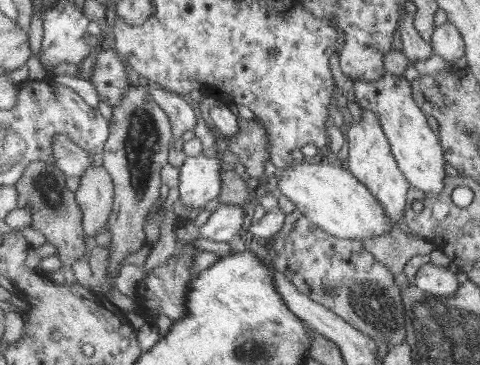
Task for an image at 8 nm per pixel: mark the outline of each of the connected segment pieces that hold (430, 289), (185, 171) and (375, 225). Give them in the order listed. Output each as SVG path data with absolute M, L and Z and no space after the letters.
M432 263L418 269L412 283L422 291L442 297L457 294L458 287L461 286L456 278L455 269L447 269Z
M198 156L195 159L188 158L185 165L180 168L180 200L188 208L200 210L208 202L220 199L223 192L222 166L220 159L214 156Z
M307 159L278 171L276 175L279 177L279 189L296 204L297 209L334 236L364 240L386 235L397 226L381 202L350 169L332 164L314 164Z

